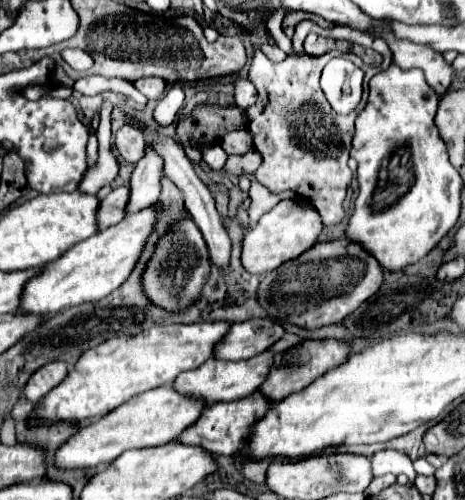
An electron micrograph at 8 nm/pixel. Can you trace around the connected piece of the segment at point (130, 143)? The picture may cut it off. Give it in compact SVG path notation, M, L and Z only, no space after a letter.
M125 123L117 133L115 133L115 147L119 155L127 163L137 163L143 155L143 137L141 131L129 123Z

